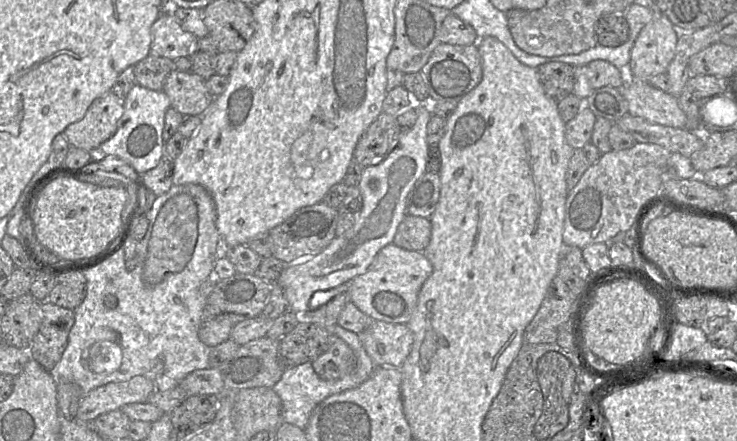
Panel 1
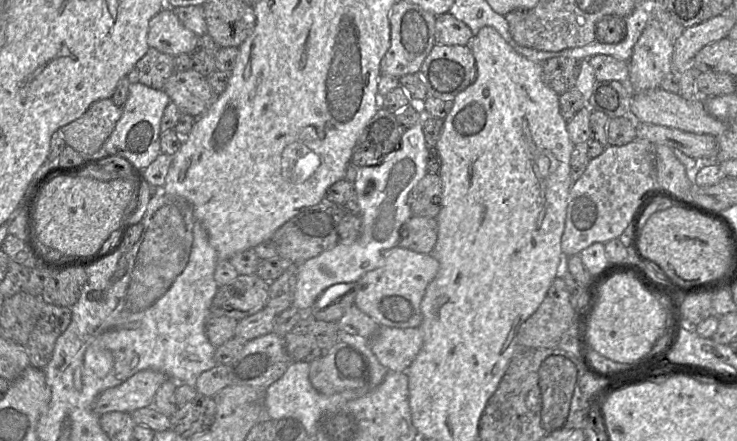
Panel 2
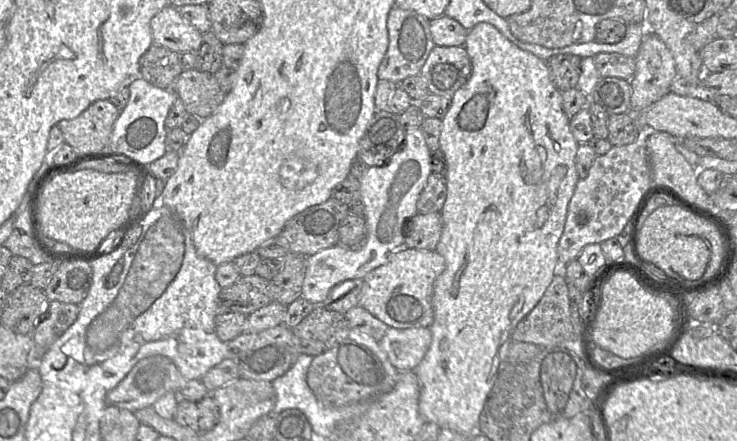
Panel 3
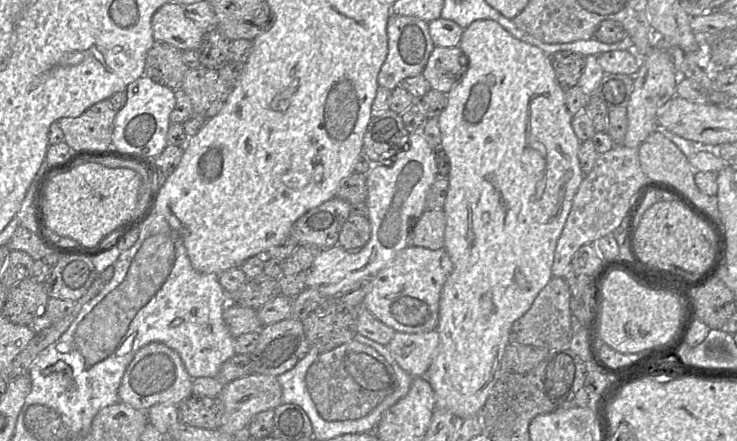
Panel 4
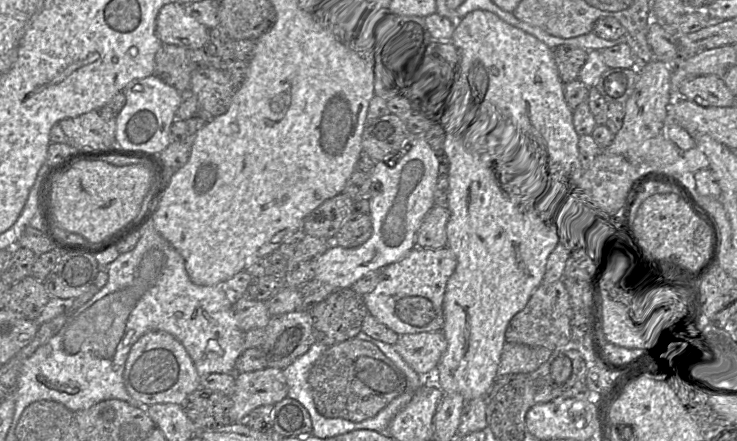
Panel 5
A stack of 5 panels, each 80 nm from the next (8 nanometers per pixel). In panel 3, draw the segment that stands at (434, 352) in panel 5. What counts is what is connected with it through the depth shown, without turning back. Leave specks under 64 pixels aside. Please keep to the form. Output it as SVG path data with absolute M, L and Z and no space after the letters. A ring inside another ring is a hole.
M389 327L379 345L399 372L412 371L424 358L432 341L428 327Z

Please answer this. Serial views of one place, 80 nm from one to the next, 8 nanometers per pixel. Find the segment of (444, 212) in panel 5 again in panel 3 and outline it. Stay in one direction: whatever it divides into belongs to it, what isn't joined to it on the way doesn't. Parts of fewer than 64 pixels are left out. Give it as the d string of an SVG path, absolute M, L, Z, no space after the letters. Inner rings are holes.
M440 212L417 213L403 226L404 246L420 250L435 250L443 229Z

